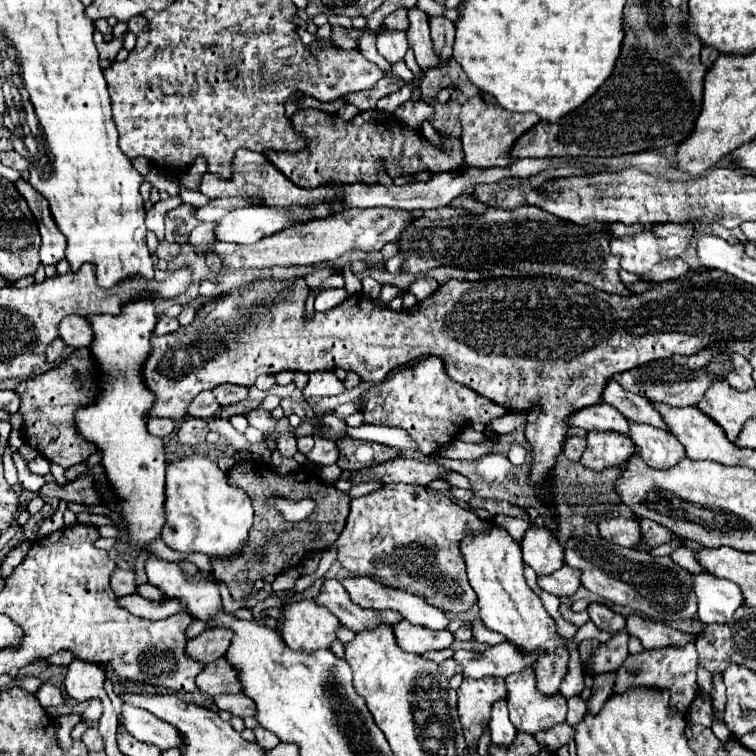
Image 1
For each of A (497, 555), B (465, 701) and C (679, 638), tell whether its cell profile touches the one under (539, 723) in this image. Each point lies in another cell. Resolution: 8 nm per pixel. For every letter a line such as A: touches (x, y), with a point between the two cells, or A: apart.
A: touches (537, 684)
B: touches (506, 687)
C: apart

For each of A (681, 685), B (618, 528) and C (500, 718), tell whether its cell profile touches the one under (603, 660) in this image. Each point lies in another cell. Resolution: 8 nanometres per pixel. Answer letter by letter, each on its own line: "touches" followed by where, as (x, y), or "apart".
A: touches (622, 662)
B: apart
C: apart

